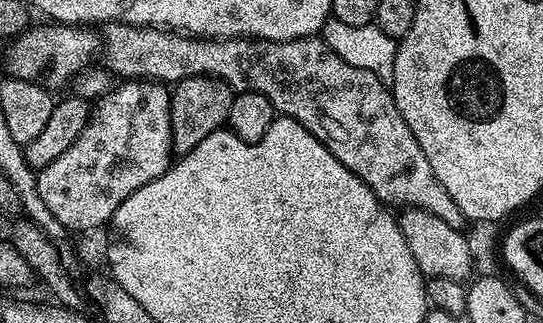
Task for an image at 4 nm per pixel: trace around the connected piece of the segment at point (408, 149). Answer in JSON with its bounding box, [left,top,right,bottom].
[101,22,464,227]

